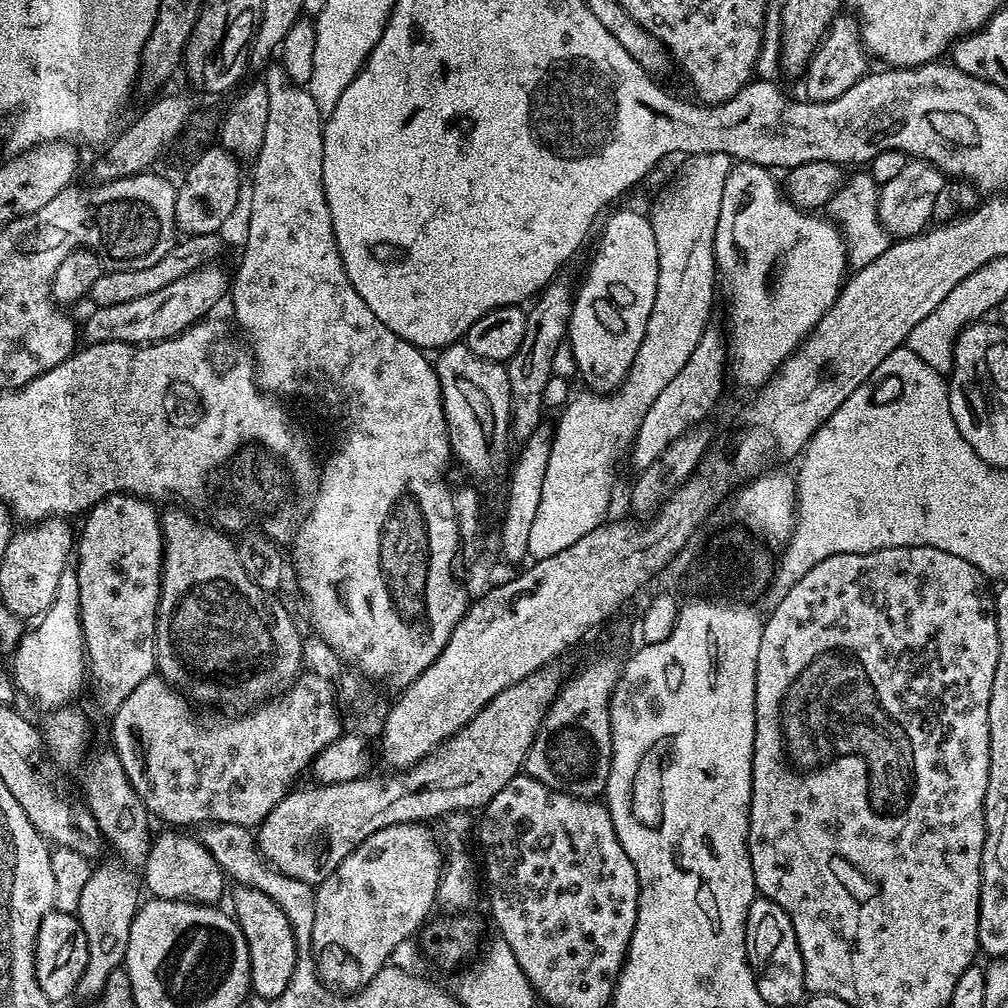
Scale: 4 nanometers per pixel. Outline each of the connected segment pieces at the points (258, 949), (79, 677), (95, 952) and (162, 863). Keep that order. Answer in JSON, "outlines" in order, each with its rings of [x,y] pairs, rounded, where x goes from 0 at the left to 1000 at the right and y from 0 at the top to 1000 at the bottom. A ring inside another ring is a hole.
{"outlines":[[[[231,880],[229,908],[238,918],[244,931],[244,938],[248,946],[249,983],[259,988],[262,994],[276,990],[284,978],[288,978],[288,966],[292,966],[294,957],[294,936],[292,923],[288,919],[288,911],[280,907],[280,899],[276,899],[264,887],[251,881]]],[[[66,565],[58,577],[55,595],[33,627],[25,626],[11,644],[10,668],[15,682],[40,698],[63,700],[85,679],[85,644],[79,620],[79,586],[74,566]]],[[[103,857],[92,860],[91,870],[81,883],[81,891],[73,906],[85,927],[87,957],[81,970],[75,975],[74,987],[94,990],[103,983],[109,966],[113,966],[123,955],[125,935],[129,935],[129,915],[133,915],[135,902],[141,896],[137,873],[130,869],[119,857]]],[[[163,823],[159,830],[150,834],[147,850],[143,852],[141,864],[143,864],[143,873],[141,869],[141,877],[144,882],[148,881],[152,890],[160,893],[192,893],[200,897],[217,898],[218,888],[222,885],[222,876],[224,870],[219,865],[216,855],[212,855],[212,851],[204,843],[204,839],[197,832],[194,833],[190,829],[182,829],[179,823]]]]}

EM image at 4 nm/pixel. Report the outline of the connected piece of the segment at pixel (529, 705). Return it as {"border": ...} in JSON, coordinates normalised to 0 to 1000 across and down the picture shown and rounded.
{"border":[[[549,657],[547,659],[540,659],[535,663],[534,665],[530,665],[526,668],[522,673],[518,673],[514,677],[510,677],[510,681],[502,681],[502,685],[498,685],[494,688],[490,688],[490,692],[486,692],[486,696],[482,696],[482,700],[478,704],[474,704],[474,708],[470,708],[470,712],[466,716],[462,716],[462,720],[458,720],[456,724],[454,724],[447,732],[444,734],[439,734],[439,736],[437,737],[437,739],[432,742],[431,745],[429,745],[427,748],[423,748],[423,752],[419,752],[415,755],[412,760],[409,762],[403,762],[400,764],[393,764],[390,765],[388,768],[389,770],[381,771],[381,770],[373,770],[374,768],[366,768],[356,774],[348,774],[347,776],[335,776],[334,778],[318,778],[314,777],[313,779],[313,782],[298,782],[295,781],[293,784],[286,787],[286,789],[282,790],[280,796],[276,796],[276,800],[272,800],[272,804],[268,804],[268,808],[264,811],[262,814],[260,814],[259,817],[256,819],[256,836],[258,839],[258,847],[262,850],[263,853],[266,854],[267,857],[272,858],[275,863],[278,865],[283,865],[284,868],[290,870],[290,871],[296,871],[300,875],[304,875],[308,878],[315,878],[320,875],[324,869],[327,867],[331,867],[331,863],[335,859],[335,855],[339,855],[339,851],[343,851],[343,847],[347,847],[350,845],[351,842],[354,841],[356,837],[359,835],[363,835],[363,831],[367,831],[367,827],[371,827],[375,823],[379,823],[383,819],[391,819],[392,817],[411,817],[414,815],[429,815],[429,813],[432,812],[432,810],[438,810],[438,812],[443,811],[445,808],[452,808],[455,807],[457,804],[464,804],[460,802],[472,802],[472,804],[479,803],[481,798],[484,798],[486,796],[486,792],[490,792],[490,788],[494,788],[494,784],[498,784],[498,780],[502,780],[502,776],[506,776],[509,774],[510,771],[517,769],[518,763],[520,761],[520,753],[524,751],[524,745],[526,744],[526,740],[530,736],[530,732],[534,728],[534,724],[536,723],[536,718],[540,714],[540,710],[544,706],[544,702],[548,698],[548,695],[551,694],[553,688],[556,688],[557,683],[560,682],[562,678],[562,670],[560,671],[560,663],[558,660],[556,660],[556,657]]]}

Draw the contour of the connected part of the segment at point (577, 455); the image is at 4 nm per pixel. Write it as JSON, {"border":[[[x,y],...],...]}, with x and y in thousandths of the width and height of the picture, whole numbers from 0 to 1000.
{"border":[[[711,151],[684,154],[680,159],[683,160],[676,165],[671,184],[664,190],[657,191],[655,199],[645,209],[649,240],[653,240],[653,292],[649,296],[645,319],[641,319],[637,343],[633,343],[633,351],[615,381],[614,391],[596,391],[586,387],[578,387],[572,393],[570,390],[555,410],[556,418],[550,421],[546,458],[538,478],[538,498],[534,498],[534,510],[530,510],[530,518],[526,521],[524,550],[529,557],[555,550],[562,546],[562,542],[569,542],[573,534],[600,519],[602,512],[599,511],[603,508],[603,459],[607,456],[611,437],[617,436],[623,425],[627,431],[634,427],[643,404],[684,358],[688,343],[704,324],[706,285],[712,274],[710,249],[706,245],[710,239],[712,208],[716,204],[716,185],[720,185],[720,173],[724,173],[728,160],[726,156]]]}

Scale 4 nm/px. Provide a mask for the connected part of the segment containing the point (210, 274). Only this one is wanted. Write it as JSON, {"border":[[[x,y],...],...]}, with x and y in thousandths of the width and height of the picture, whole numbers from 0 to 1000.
{"border":[[[205,261],[194,266],[176,279],[169,280],[144,295],[133,296],[129,300],[117,300],[116,303],[92,305],[92,310],[81,317],[81,335],[87,341],[100,341],[103,338],[124,338],[126,341],[142,343],[155,340],[184,329],[195,317],[205,314],[206,310],[218,297],[223,297],[228,286],[227,271],[213,266],[213,261]]]}

